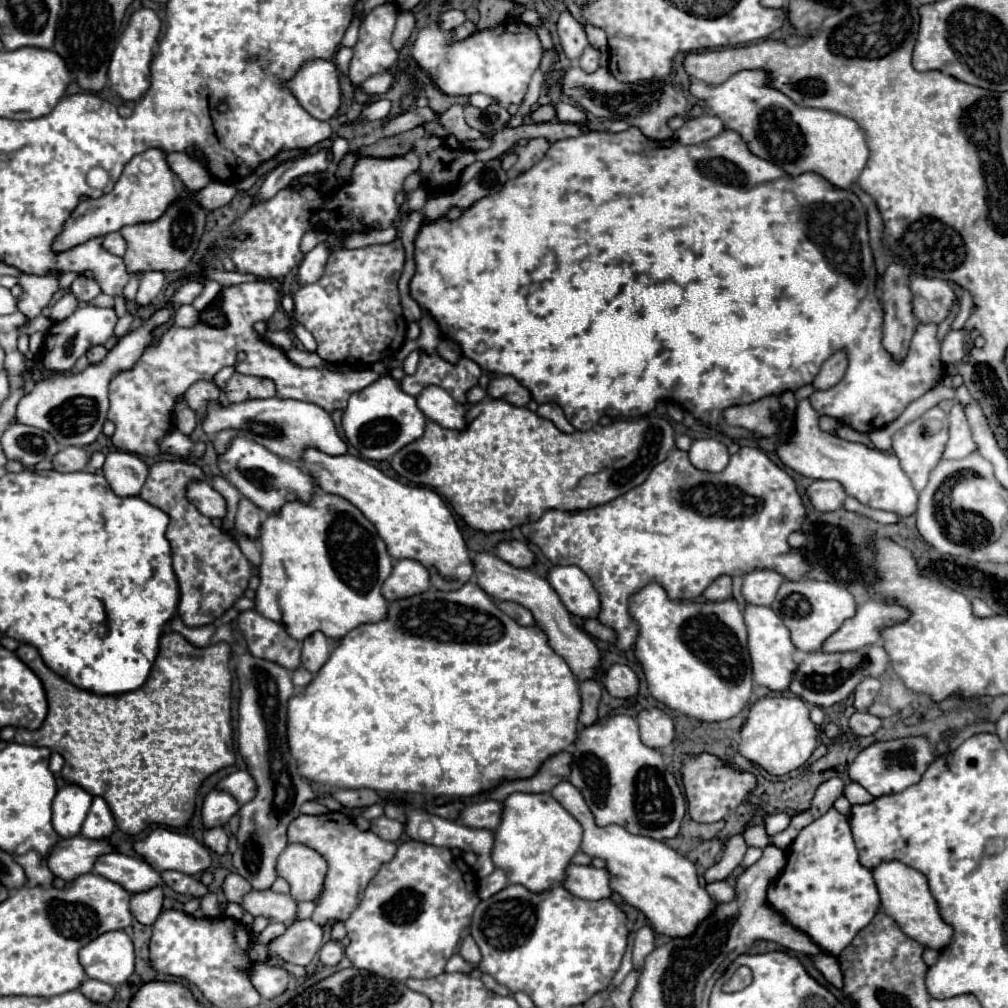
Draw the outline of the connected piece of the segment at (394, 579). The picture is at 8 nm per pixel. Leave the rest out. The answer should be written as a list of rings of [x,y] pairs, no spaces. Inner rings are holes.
[[[402,559],[394,565],[390,577],[384,581],[382,595],[386,597],[386,601],[394,601],[420,595],[428,589],[430,589],[428,569],[412,559]]]

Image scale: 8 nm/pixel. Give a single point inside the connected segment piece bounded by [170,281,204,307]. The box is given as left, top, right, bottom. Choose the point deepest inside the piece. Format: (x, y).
(190, 290)

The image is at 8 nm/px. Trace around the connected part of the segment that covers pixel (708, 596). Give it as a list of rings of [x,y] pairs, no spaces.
[[[728,575],[716,579],[716,581],[704,591],[704,599],[706,599],[706,601],[712,601],[712,603],[716,603],[716,601],[726,601],[726,599],[730,599],[730,597],[732,597],[732,577],[728,577]]]

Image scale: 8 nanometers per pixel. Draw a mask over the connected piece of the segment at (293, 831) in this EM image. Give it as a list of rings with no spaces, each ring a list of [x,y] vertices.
[[[338,811],[326,815],[298,815],[288,825],[288,841],[312,847],[328,863],[326,891],[320,895],[312,913],[312,921],[316,921],[318,925],[346,921],[348,915],[360,905],[370,879],[384,863],[388,863],[396,855],[398,849],[396,843],[388,843],[372,831],[360,831],[348,815]]]

